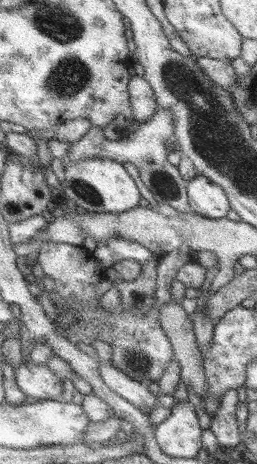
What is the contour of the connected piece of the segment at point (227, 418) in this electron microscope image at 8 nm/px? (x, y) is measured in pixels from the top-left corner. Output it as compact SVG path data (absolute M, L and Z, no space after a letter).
M228 389L224 395L221 395L219 408L211 417L210 431L214 433L220 446L236 446L241 447L241 437L238 429L238 422L236 422L236 405L240 402L238 400L238 389Z

